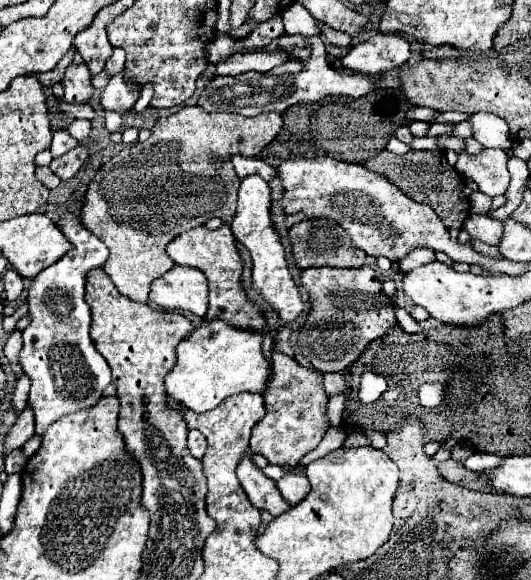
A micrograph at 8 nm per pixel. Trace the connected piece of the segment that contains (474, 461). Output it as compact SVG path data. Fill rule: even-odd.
M471 454L469 458L463 460L463 466L467 470L475 470L475 472L483 472L483 470L489 470L489 468L495 468L501 464L501 458L499 456L493 456L493 454Z

